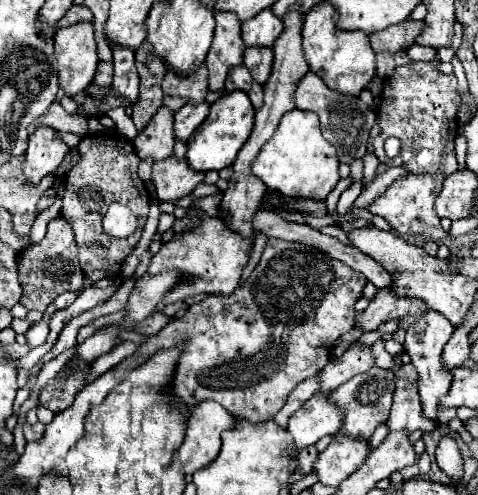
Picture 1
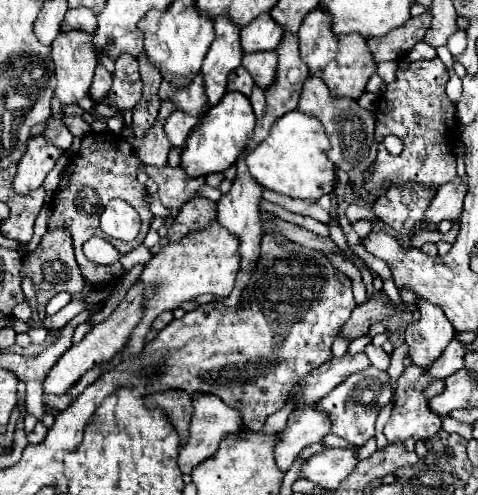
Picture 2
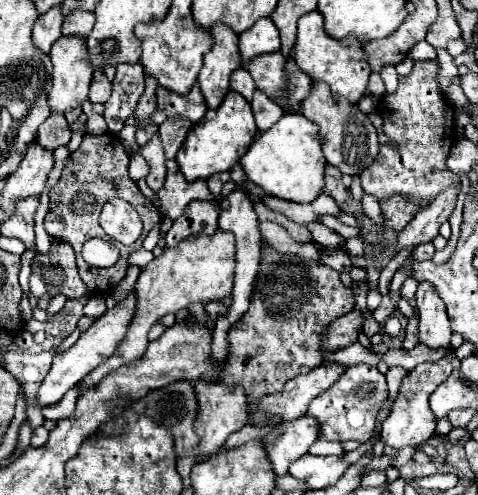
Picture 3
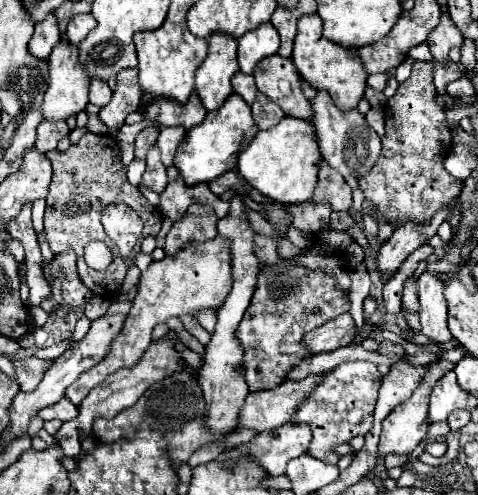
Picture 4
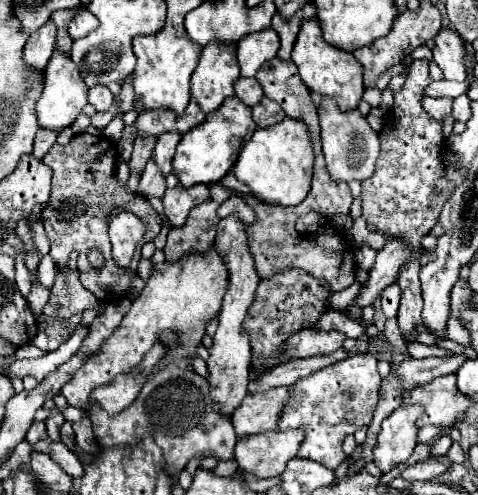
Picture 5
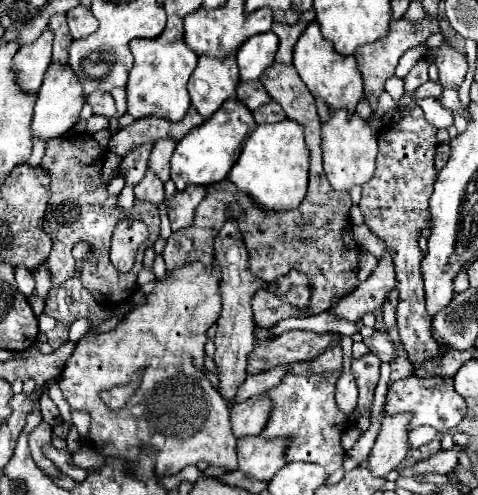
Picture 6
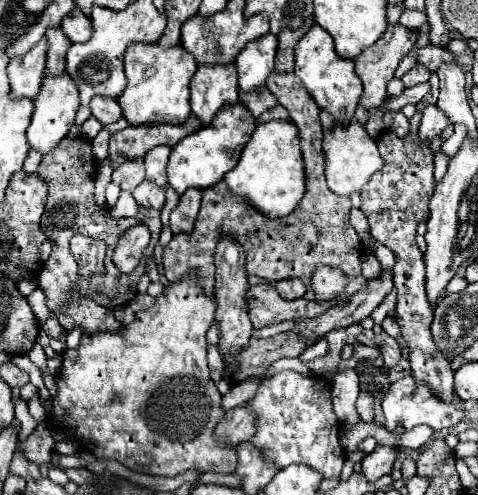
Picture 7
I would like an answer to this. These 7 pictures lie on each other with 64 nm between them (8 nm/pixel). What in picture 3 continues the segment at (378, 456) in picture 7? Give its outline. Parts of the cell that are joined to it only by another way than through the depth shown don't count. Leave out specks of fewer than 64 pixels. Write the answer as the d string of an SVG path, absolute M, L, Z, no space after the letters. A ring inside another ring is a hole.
M450 350L442 360L418 364L414 370L406 374L406 378L400 384L400 392L392 406L392 412L382 424L382 438L386 446L396 448L396 450L404 446L418 448L420 444L428 442L428 438L436 434L436 418L428 406L428 396L436 390L438 384L442 384L452 374L452 370L458 370L458 368L460 368L460 360L454 356L454 350Z

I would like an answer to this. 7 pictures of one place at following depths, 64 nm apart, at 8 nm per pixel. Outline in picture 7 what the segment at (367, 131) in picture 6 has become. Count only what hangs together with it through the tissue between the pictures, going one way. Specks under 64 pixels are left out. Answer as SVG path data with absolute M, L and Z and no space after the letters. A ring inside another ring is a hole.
M352 118L348 124L334 122L330 130L324 130L324 142L322 142L324 158L326 158L326 180L328 188L340 196L350 196L352 192L360 192L362 186L370 180L374 172L382 168L382 158L376 148L376 140L368 136L366 128Z

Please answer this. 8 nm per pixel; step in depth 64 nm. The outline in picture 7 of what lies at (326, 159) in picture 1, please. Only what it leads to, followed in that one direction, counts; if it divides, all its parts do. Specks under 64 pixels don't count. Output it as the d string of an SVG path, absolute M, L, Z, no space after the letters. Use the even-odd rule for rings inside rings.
M272 120L258 124L252 138L242 150L236 168L230 170L224 180L234 194L244 196L256 210L260 210L268 218L288 216L300 204L306 190L304 158L296 124L290 120Z

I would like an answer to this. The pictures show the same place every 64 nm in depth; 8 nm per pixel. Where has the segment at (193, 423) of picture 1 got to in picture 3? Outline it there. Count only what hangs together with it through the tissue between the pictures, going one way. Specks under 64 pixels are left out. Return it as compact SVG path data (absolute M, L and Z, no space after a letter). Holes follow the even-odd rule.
M196 382L194 392L196 392L196 400L198 400L198 416L194 422L194 430L198 434L198 444L192 448L192 452L178 458L178 472L182 478L190 476L190 470L196 464L198 456L206 456L210 452L216 452L232 432L238 432L248 422L248 406L246 406L246 396L244 396L242 388L228 392L224 388L224 384Z

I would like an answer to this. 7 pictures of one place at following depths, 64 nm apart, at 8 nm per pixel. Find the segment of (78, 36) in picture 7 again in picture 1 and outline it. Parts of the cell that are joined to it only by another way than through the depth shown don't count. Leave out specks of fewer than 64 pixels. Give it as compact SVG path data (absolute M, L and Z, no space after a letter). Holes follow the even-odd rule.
M72 6L72 8L60 18L58 28L72 26L72 24L76 24L76 22L84 22L84 20L94 20L90 8L84 8L84 6Z

